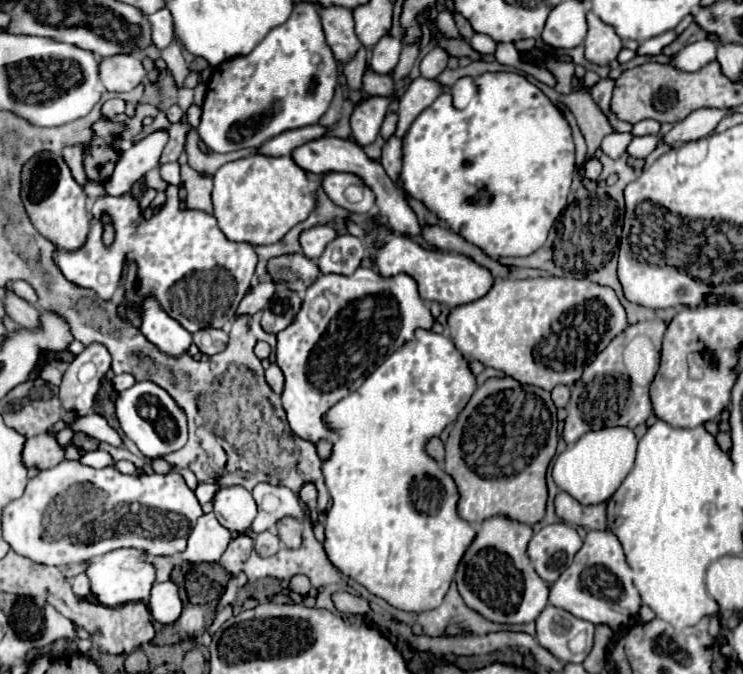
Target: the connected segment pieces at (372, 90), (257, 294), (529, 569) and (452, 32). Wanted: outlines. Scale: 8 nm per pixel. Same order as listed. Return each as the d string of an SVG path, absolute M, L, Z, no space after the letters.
M367 70L365 76L363 76L363 90L369 94L369 96L393 96L395 92L395 82L391 76L381 76L381 74L375 74L373 70Z
M271 280L261 282L259 286L255 286L239 304L239 312L243 314L253 314L257 310L263 310L267 306L267 300L271 300L275 292L275 284L271 284Z
M493 516L491 520L485 520L479 526L477 538L465 552L465 556L459 564L457 576L455 576L457 588L469 608L477 610L487 620L499 622L499 624L525 624L525 622L535 620L541 614L541 610L547 606L549 586L539 578L531 560L527 558L525 548L527 548L527 542L531 540L531 536L533 536L533 530L529 524L519 524L517 520L507 520L507 516Z
M443 12L443 14L437 16L437 28L445 38L461 38L451 12Z

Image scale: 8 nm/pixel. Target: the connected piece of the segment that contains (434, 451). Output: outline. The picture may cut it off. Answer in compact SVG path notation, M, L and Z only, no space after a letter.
M433 436L431 440L427 440L425 450L427 450L427 454L429 454L433 460L439 462L439 466L443 464L443 442L441 442L437 436Z

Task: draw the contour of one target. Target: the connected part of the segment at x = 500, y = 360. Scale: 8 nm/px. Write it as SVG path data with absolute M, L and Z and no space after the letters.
M495 278L491 290L483 298L471 304L455 306L449 312L447 322L453 344L461 354L479 360L483 366L501 370L521 384L539 386L543 390L553 390L557 384L573 386L583 368L627 328L625 308L611 288L575 278Z

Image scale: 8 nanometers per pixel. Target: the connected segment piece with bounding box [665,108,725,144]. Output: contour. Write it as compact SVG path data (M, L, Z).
M699 108L695 112L691 112L687 118L679 120L671 132L665 136L667 144L673 142L691 142L691 140L701 140L705 136L709 136L715 126L719 124L719 120L725 116L725 110L717 110L717 108Z

